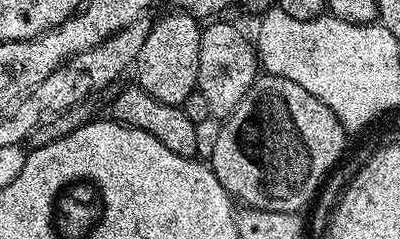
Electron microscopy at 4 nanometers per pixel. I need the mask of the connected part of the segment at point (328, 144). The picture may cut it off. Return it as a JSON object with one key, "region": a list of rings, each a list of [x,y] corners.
{"region":[[[270,75],[256,77],[241,103],[237,103],[235,110],[227,114],[220,125],[223,126],[211,145],[209,164],[221,187],[225,187],[227,194],[240,206],[282,213],[306,210],[323,176],[338,163],[349,137],[348,130],[343,128],[335,112],[321,103],[317,95],[309,95],[309,91],[296,81]]]}

